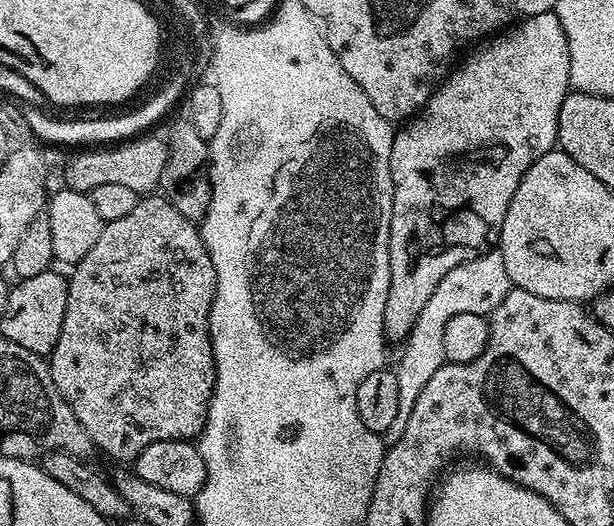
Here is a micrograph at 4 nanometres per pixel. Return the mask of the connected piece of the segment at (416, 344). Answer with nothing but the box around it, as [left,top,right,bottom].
[397,252,512,415]

